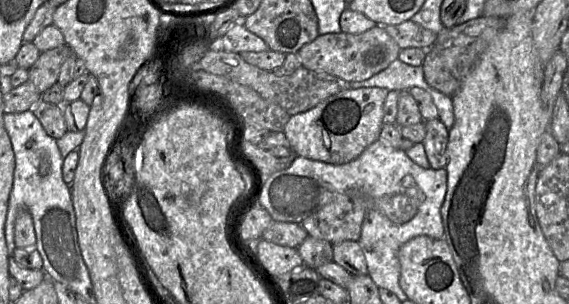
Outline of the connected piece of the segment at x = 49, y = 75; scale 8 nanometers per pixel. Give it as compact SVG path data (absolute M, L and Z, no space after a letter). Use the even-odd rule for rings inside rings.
M67 44L41 52L37 61L28 70L28 81L42 94L57 83L61 65L71 55L72 50Z

